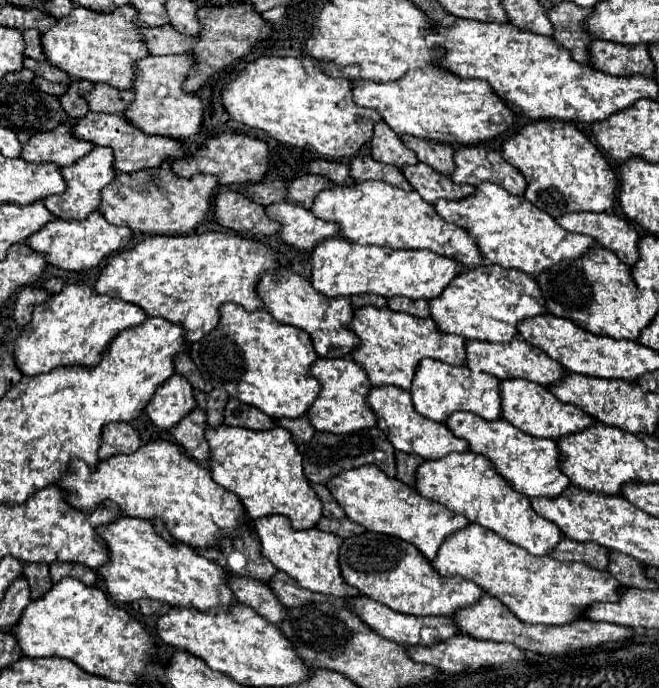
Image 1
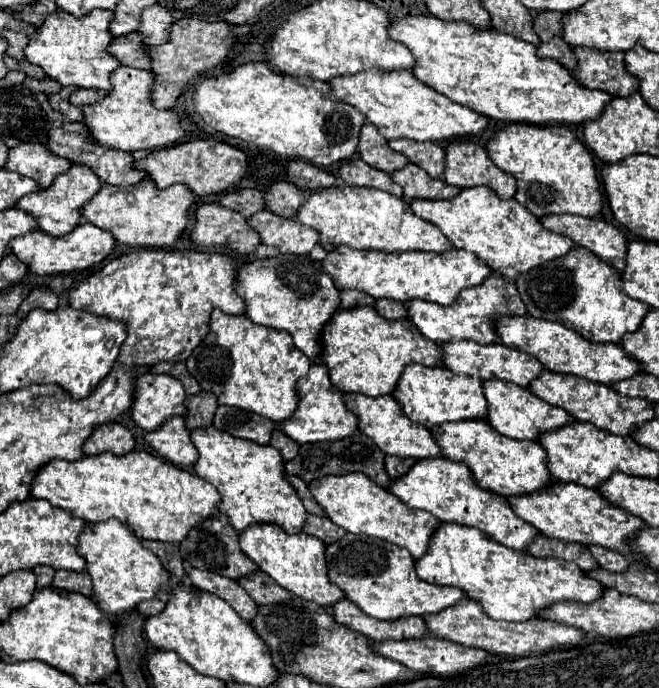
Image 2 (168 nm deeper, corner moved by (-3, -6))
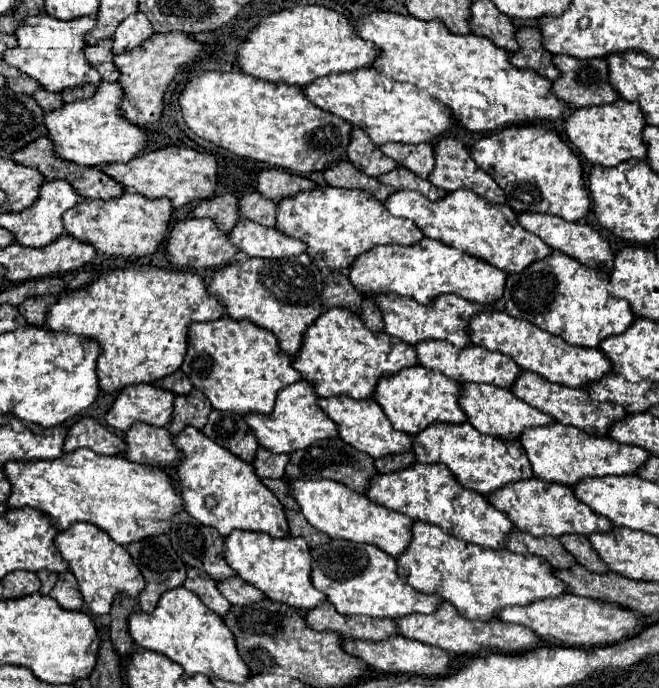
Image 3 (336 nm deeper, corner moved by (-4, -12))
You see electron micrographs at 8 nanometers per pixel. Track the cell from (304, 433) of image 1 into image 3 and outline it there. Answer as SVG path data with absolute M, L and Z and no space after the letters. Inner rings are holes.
M259 448L253 466L261 478L283 478L287 460L289 460L287 454L271 454L271 452Z

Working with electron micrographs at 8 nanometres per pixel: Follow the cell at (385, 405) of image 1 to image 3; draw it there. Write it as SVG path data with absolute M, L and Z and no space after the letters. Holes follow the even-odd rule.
M335 396L335 398L321 398L319 400L321 408L325 410L331 420L337 422L339 426L339 436L347 440L347 444L355 446L361 452L367 452L373 458L383 458L383 456L393 456L401 452L409 452L413 448L413 438L407 432L395 430L389 422L389 418L383 414L381 406L373 400L355 400L355 398L345 398L345 396Z

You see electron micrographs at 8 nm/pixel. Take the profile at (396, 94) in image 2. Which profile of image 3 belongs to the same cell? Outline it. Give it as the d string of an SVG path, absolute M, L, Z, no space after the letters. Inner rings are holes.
M375 68L331 74L327 78L313 80L303 90L307 98L319 108L333 112L343 120L349 120L353 126L363 128L377 146L387 142L431 142L435 136L457 126L455 116L451 116L451 108L439 104L439 100L431 100L427 92L419 92L411 84L399 84L383 76Z

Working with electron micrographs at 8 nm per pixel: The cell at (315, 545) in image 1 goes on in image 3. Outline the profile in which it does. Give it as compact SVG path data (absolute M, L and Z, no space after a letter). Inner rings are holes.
M235 530L225 538L225 560L245 582L257 586L265 592L267 598L275 602L311 610L327 600L327 596L319 592L311 582L311 550L305 538L273 538L263 532Z

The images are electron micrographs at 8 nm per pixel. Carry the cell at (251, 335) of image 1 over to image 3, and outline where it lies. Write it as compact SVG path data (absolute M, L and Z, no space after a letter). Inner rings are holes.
M233 318L191 324L187 354L181 370L189 376L193 386L209 398L215 410L237 412L243 416L253 412L271 414L279 390L303 380L301 374L293 368L293 360L279 350L279 342L269 330L253 326L247 320L237 322Z

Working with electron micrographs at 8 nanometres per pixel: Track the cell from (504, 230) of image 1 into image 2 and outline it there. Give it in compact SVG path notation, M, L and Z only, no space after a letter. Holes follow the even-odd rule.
M488 186L464 188L458 196L448 200L412 200L410 208L422 220L438 226L456 248L474 252L494 272L500 272L512 280L518 274L558 258L572 248L570 238L546 230L540 220L522 204L518 204L514 198L500 200Z

